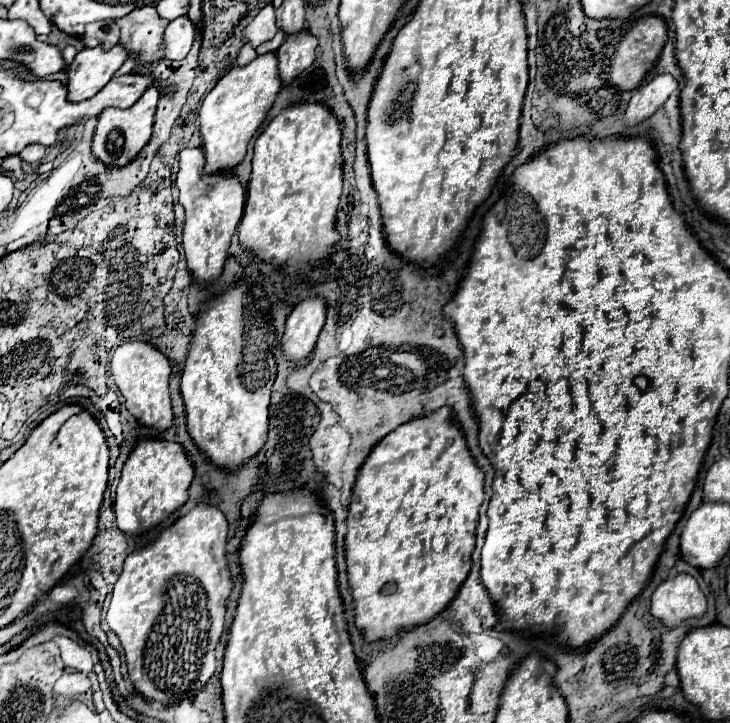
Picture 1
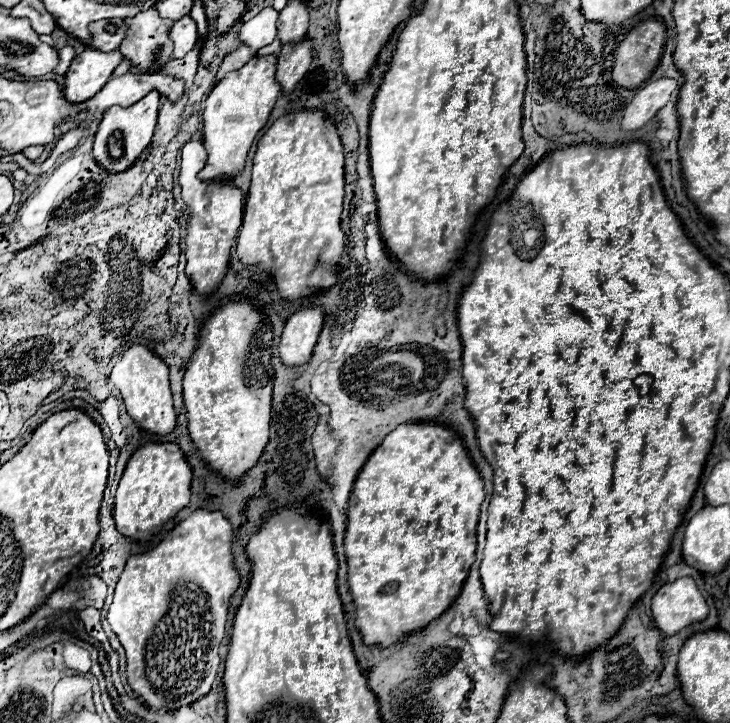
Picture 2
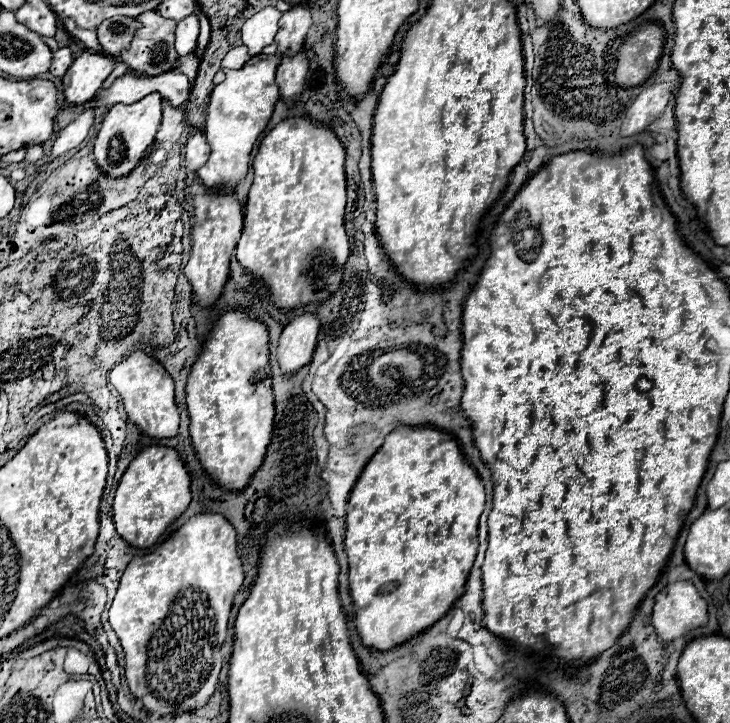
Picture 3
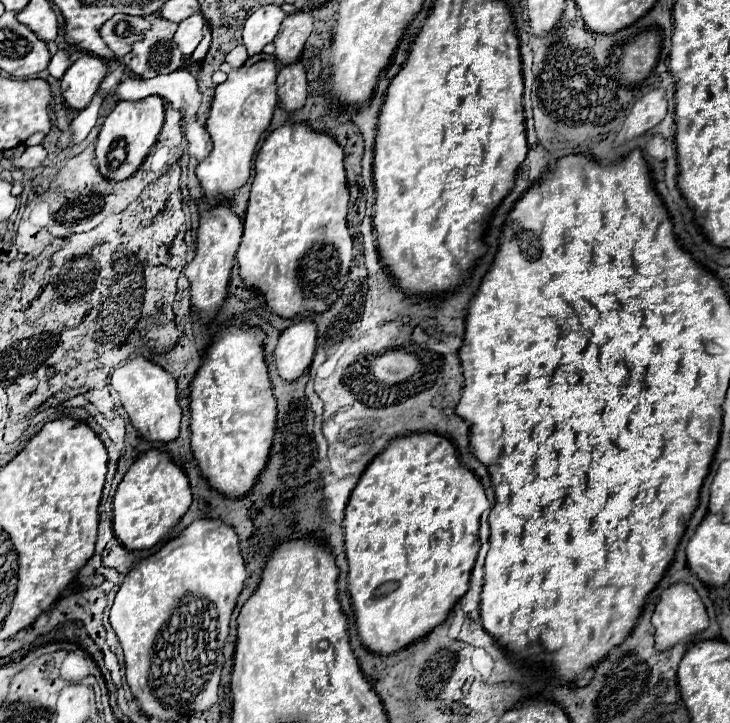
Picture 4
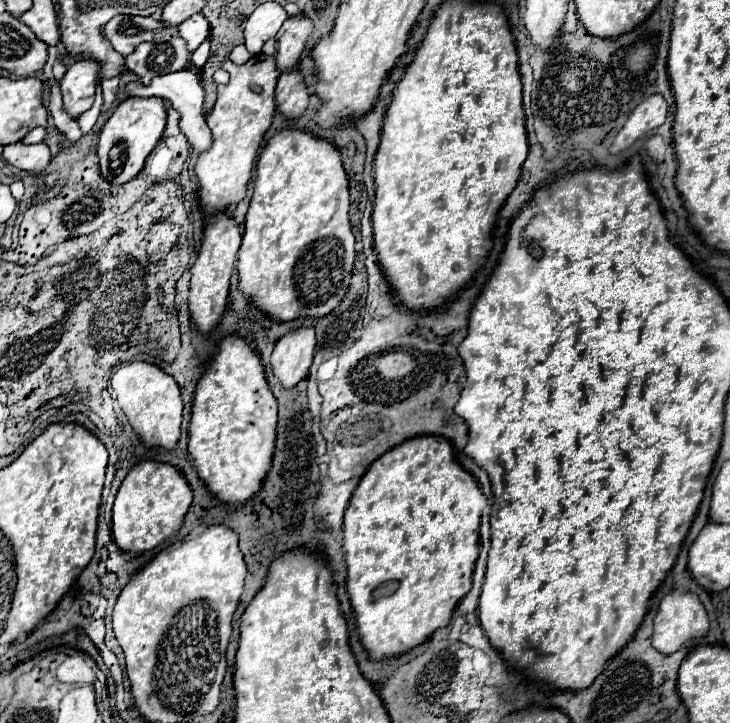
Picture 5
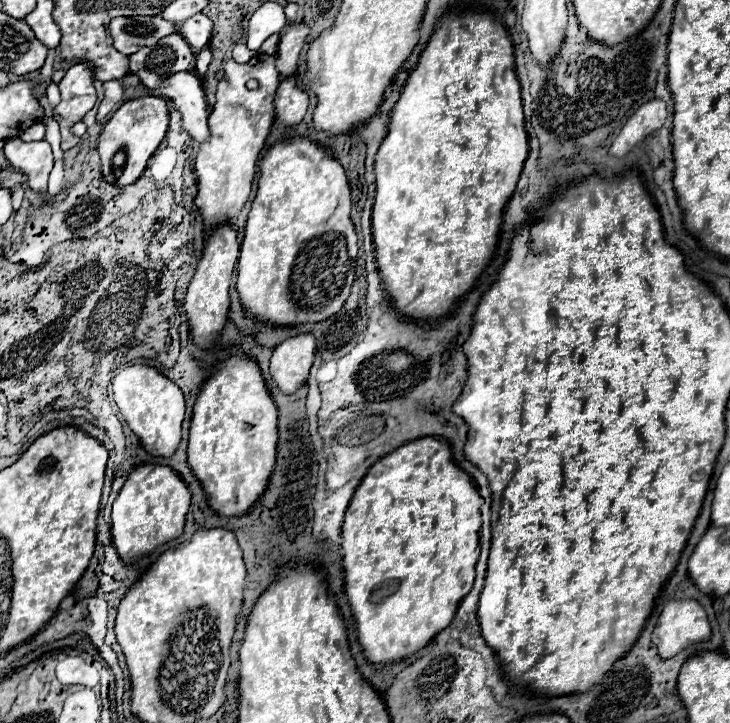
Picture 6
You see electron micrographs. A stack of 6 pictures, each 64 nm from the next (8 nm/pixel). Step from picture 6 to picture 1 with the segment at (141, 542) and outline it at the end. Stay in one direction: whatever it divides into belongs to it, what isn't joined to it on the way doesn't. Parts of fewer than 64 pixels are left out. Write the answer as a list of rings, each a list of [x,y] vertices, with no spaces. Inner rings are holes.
[[[144,440],[128,456],[122,478],[116,488],[114,514],[116,524],[122,532],[142,534],[162,520],[166,520],[176,508],[188,500],[188,488],[194,478],[192,462],[178,442],[166,440]]]

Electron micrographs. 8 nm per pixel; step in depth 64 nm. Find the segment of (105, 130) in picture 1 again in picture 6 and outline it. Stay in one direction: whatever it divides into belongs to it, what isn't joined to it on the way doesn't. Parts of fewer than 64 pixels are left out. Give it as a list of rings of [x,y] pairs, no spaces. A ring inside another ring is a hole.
[[[142,96],[142,98],[132,98],[124,102],[112,118],[104,124],[104,130],[98,138],[98,154],[102,160],[102,174],[104,178],[114,184],[114,186],[128,186],[134,180],[142,176],[146,170],[146,162],[158,148],[158,144],[164,140],[166,130],[168,130],[168,104],[164,98],[154,98],[154,96]],[[116,152],[126,154],[126,162],[120,168],[112,168],[112,158]]]

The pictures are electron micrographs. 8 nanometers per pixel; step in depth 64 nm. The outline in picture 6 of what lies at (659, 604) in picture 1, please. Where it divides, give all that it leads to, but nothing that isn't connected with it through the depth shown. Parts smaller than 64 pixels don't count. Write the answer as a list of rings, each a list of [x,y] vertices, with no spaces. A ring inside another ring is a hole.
[[[668,600],[658,616],[652,642],[658,654],[666,660],[682,652],[692,642],[710,638],[710,622],[704,608],[694,600]]]

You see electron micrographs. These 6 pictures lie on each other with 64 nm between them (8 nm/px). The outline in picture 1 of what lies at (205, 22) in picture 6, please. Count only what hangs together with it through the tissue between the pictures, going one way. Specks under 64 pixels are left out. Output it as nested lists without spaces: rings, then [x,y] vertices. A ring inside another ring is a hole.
[[[180,16],[166,26],[164,32],[164,58],[166,60],[182,60],[194,42],[194,24],[188,16]]]

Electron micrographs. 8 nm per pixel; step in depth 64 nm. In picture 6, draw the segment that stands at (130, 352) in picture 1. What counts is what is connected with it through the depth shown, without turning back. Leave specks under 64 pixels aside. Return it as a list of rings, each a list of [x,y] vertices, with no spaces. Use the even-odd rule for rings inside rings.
[[[134,364],[116,370],[112,380],[114,402],[122,410],[130,430],[140,438],[142,446],[154,456],[172,456],[180,444],[184,420],[184,396],[180,388],[162,376],[156,368]]]

